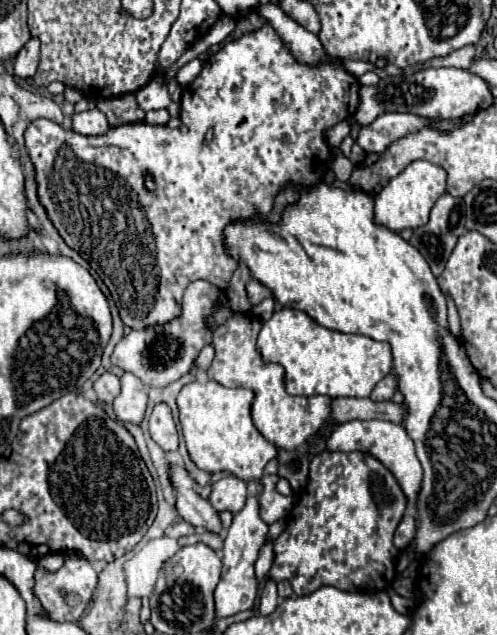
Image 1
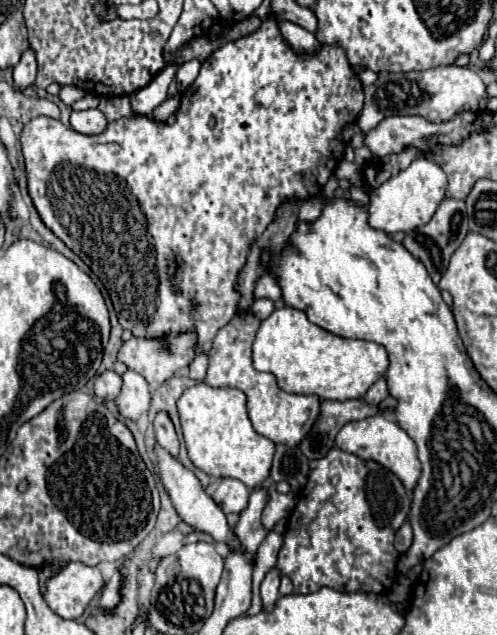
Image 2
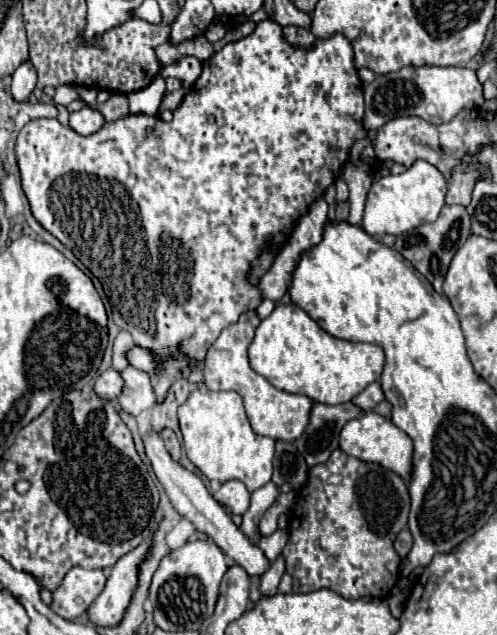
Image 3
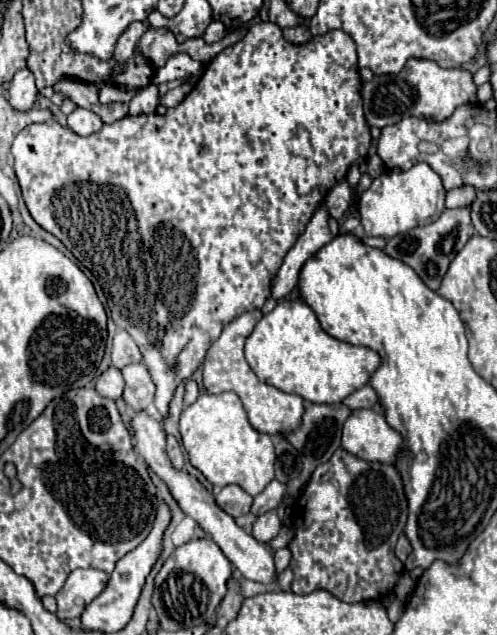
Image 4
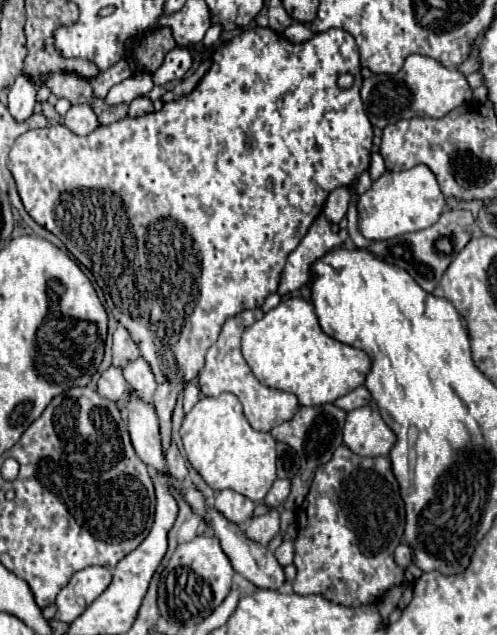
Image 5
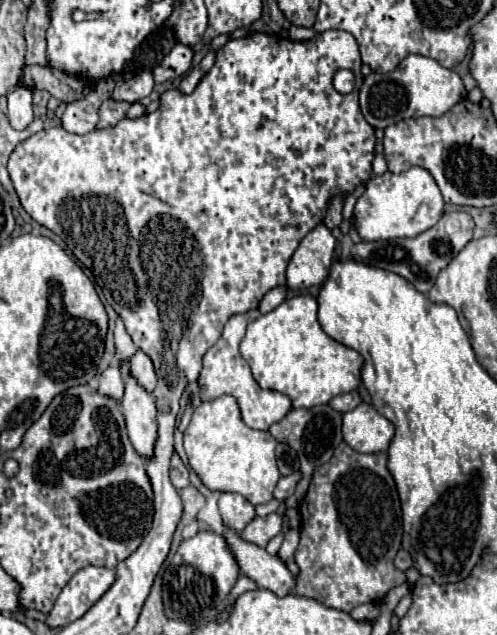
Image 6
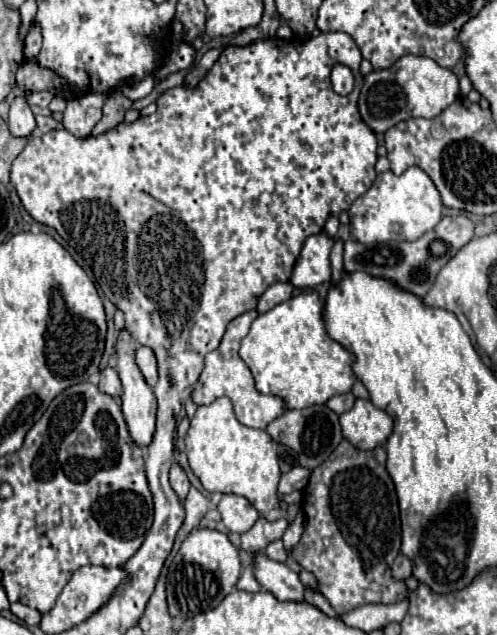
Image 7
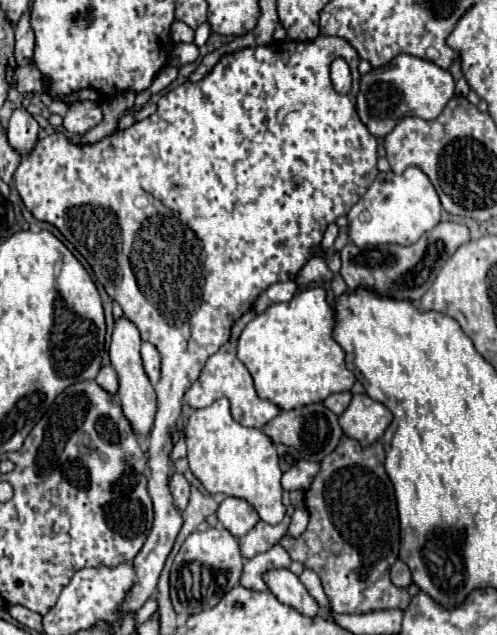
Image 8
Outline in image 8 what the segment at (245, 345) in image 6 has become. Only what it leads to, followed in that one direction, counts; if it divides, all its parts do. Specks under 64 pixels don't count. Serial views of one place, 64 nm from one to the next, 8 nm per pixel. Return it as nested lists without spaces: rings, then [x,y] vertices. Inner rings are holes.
[[[320,286],[300,290],[290,302],[272,304],[262,314],[256,314],[238,338],[238,360],[248,368],[254,378],[256,392],[262,400],[272,402],[280,410],[292,410],[322,402],[328,394],[352,390],[356,378],[344,364],[344,350],[334,340],[332,332],[336,326],[336,314],[326,300],[326,290]]]

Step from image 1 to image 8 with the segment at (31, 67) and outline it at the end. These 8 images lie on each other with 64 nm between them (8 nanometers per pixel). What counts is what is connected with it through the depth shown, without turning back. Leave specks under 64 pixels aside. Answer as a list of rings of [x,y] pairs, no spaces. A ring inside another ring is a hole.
[[[18,108],[10,118],[8,142],[12,144],[12,148],[16,148],[16,152],[20,152],[20,156],[26,156],[32,150],[32,144],[36,144],[38,140],[38,130],[40,126],[32,118],[32,114],[28,114],[24,108]]]

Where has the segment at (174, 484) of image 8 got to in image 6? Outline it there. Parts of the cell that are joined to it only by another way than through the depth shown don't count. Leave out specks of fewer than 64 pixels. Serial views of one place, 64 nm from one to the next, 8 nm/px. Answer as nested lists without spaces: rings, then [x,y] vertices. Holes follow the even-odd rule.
[[[178,454],[172,456],[172,464],[170,464],[170,480],[174,484],[174,488],[182,490],[186,486],[190,486],[190,480],[188,480],[188,470],[186,466],[182,464],[182,460],[178,458]]]

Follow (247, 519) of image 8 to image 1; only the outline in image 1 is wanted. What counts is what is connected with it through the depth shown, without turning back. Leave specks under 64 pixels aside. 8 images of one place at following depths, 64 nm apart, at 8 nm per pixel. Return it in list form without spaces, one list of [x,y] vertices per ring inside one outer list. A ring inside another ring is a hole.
[[[224,476],[212,486],[212,494],[208,498],[218,512],[240,512],[246,504],[246,482],[236,476]]]

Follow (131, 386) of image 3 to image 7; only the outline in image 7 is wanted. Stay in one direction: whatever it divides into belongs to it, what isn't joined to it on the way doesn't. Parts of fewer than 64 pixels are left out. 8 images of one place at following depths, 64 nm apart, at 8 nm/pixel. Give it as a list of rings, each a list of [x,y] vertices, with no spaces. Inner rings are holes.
[[[140,346],[136,350],[136,362],[138,362],[138,368],[144,376],[144,380],[148,382],[148,386],[156,386],[158,382],[158,368],[156,368],[156,354],[150,350],[150,348],[144,348]]]

